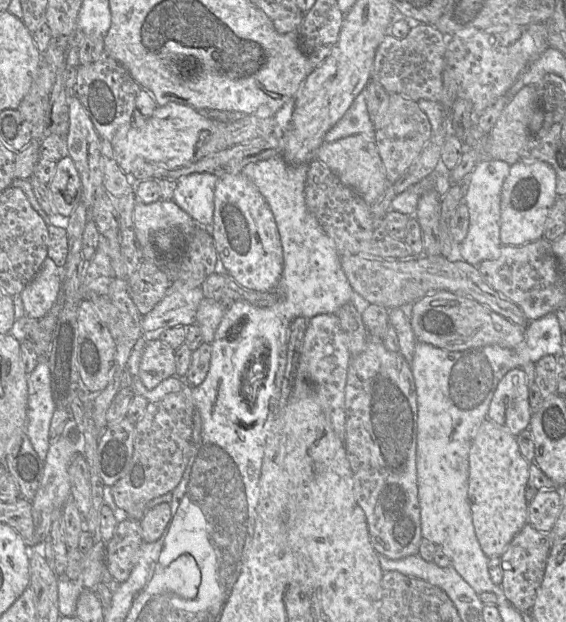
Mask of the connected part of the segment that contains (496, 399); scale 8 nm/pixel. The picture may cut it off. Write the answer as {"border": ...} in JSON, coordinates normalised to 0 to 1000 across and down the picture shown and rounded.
{"border":[[[922,592],[903,593],[880,616],[860,672],[913,703],[935,688],[938,669],[928,596]]]}

